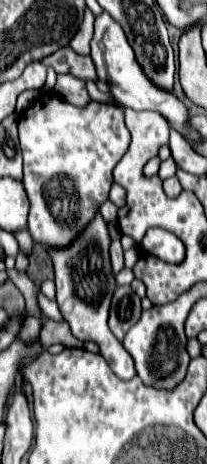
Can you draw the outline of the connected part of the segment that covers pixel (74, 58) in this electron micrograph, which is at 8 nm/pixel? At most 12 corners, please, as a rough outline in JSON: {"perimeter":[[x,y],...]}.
{"perimeter":[[61,48],[43,62],[57,74],[97,80],[91,56]]}

